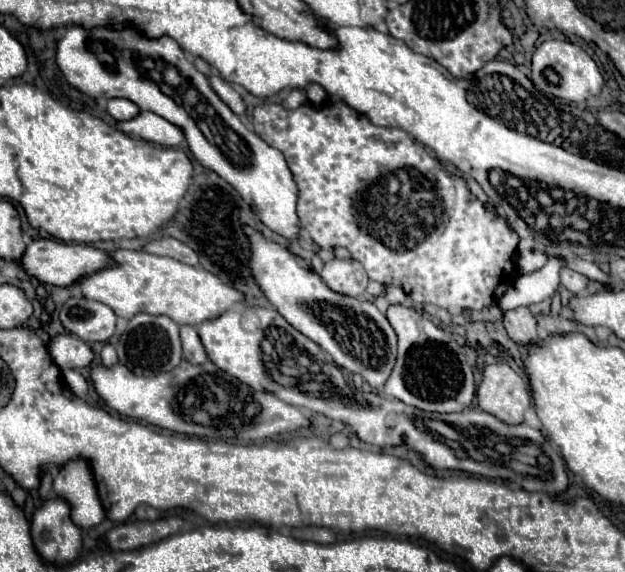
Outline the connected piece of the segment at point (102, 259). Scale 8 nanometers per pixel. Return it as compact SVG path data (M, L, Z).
M33 239L19 259L19 265L23 267L27 275L37 277L41 283L59 285L59 287L69 287L79 277L89 275L97 269L103 269L109 263L111 263L111 257L105 251L99 251L89 245L79 245L79 243L75 245L75 243L63 243L63 241L53 241L53 239Z

